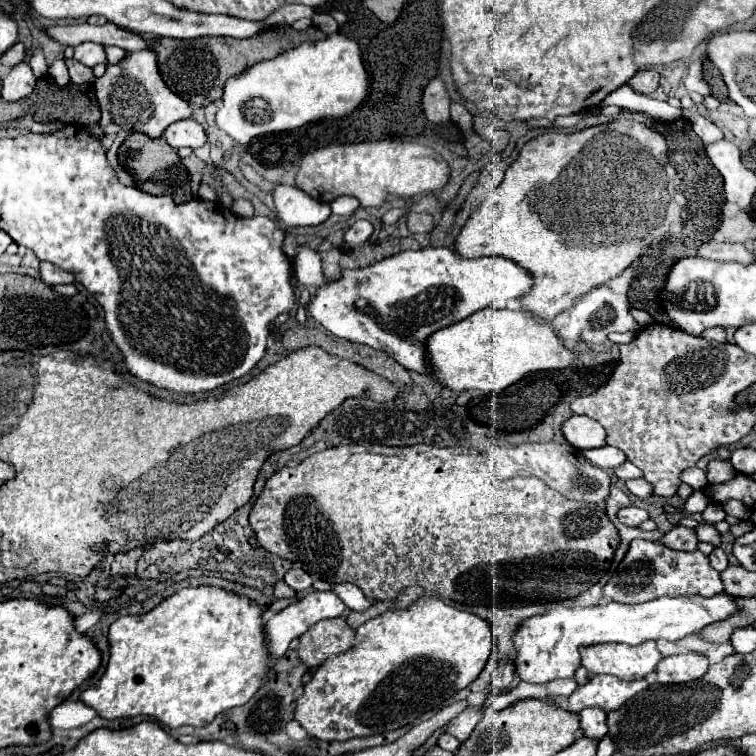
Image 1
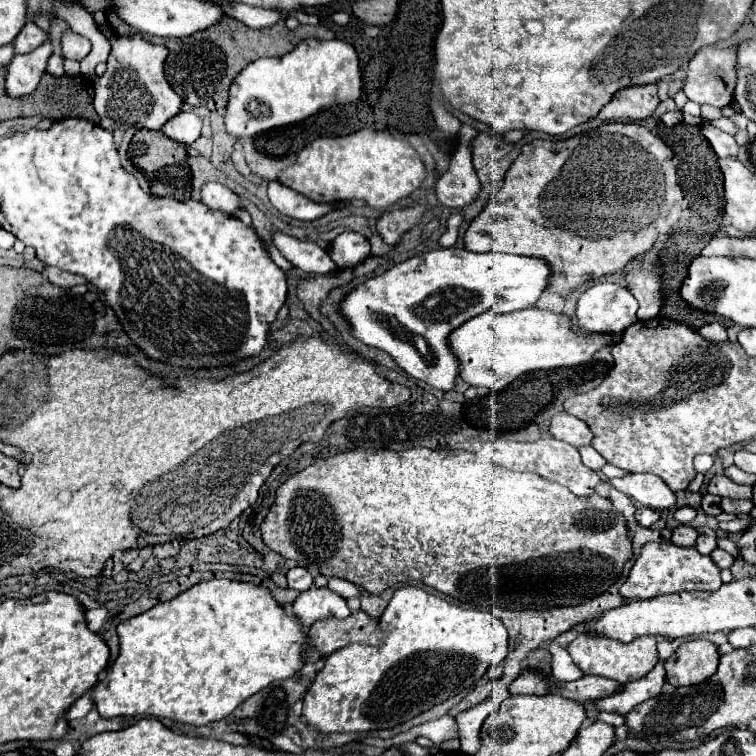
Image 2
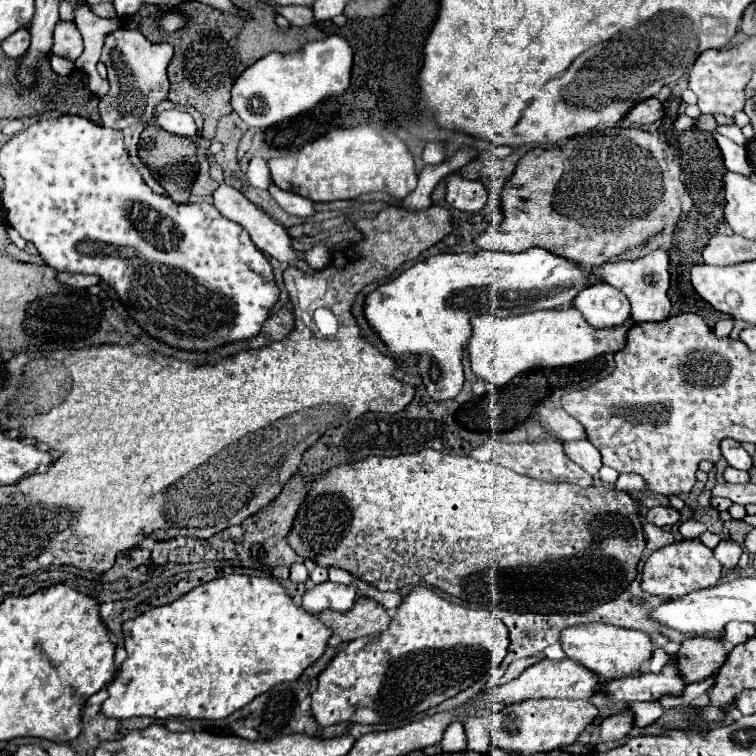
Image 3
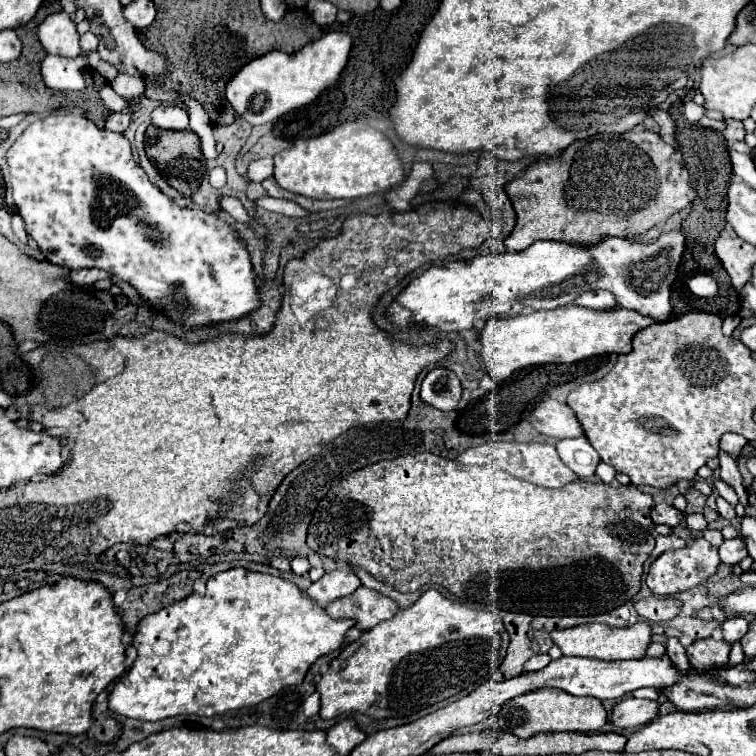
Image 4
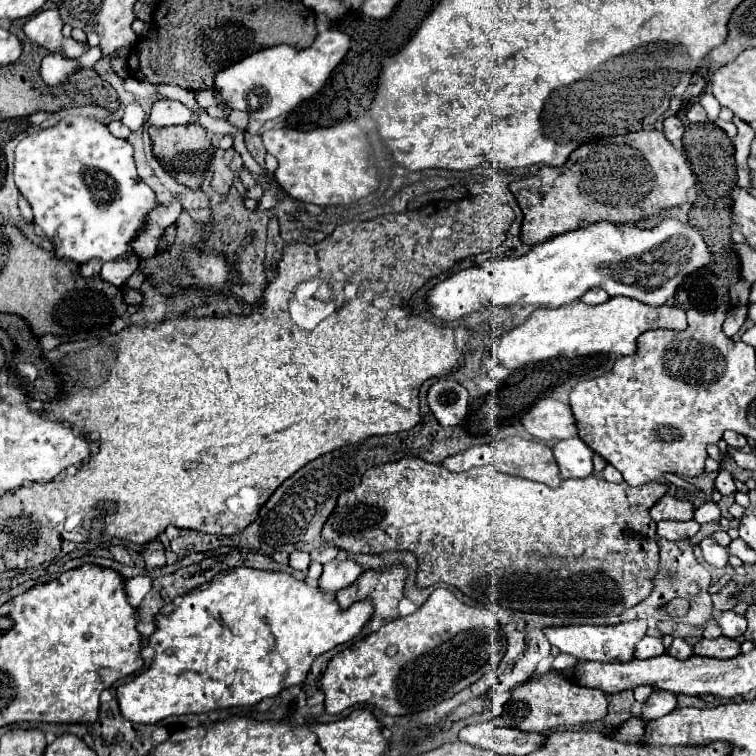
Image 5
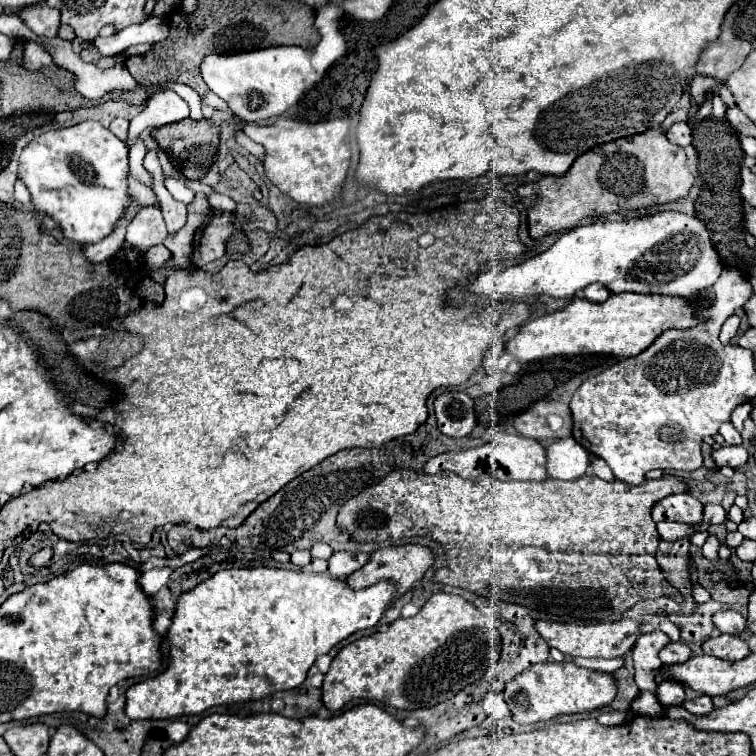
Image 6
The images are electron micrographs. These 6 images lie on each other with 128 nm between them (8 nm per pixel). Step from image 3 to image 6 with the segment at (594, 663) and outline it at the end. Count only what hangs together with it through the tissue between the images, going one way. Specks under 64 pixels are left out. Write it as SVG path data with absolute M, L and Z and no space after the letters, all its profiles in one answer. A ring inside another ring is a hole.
M624 618L618 622L604 622L604 624L560 624L560 622L552 622L552 620L536 620L536 630L540 632L540 636L546 640L546 644L550 648L558 648L562 654L572 656L572 658L616 658L616 656L624 656L636 642L636 634L638 634L638 622L634 622L632 618Z

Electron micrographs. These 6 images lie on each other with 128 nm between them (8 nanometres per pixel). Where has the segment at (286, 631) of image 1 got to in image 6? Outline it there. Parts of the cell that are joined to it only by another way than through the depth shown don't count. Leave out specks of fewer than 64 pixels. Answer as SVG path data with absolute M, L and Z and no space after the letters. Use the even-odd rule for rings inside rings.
M334 552L330 556L330 566L328 566L328 574L334 578L348 578L352 572L356 572L358 568L362 568L368 560L368 552Z

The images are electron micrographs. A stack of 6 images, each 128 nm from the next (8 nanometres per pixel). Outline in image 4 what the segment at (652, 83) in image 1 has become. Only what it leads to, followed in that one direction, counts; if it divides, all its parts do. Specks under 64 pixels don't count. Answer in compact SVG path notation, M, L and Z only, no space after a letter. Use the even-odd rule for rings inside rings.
M652 110L652 116L654 116L654 120L660 124L660 128L662 128L662 136L664 134L674 134L674 130L676 130L676 122L672 120L672 116L668 114L668 112L664 112L664 110Z

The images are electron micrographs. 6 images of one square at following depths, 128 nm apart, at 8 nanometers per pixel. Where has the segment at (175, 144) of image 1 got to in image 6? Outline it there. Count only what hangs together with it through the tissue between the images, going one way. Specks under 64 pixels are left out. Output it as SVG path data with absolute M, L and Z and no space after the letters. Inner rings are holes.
M158 90L148 98L146 108L130 122L126 146L132 148L132 144L140 138L142 130L148 126L166 126L184 118L188 118L188 104L174 90Z

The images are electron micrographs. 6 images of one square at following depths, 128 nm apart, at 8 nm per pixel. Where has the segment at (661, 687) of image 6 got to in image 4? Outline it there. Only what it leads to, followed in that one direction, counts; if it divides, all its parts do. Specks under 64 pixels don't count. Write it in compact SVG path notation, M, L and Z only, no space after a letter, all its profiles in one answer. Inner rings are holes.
M622 698L610 716L610 722L616 728L640 728L652 722L658 716L656 700L640 700L640 698Z

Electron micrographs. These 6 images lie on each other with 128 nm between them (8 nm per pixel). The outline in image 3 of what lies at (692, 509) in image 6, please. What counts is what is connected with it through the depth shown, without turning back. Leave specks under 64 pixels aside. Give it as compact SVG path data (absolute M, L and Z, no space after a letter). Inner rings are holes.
M656 506L656 508L648 510L646 518L654 526L674 526L678 522L678 518L680 518L680 512L674 510L672 506Z

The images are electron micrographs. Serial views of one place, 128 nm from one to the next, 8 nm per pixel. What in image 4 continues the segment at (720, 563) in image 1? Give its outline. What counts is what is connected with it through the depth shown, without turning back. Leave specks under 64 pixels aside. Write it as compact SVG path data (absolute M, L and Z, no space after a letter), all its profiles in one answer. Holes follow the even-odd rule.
M734 538L734 540L724 540L724 544L720 546L720 558L724 564L738 564L742 558L746 558L746 544L742 538Z

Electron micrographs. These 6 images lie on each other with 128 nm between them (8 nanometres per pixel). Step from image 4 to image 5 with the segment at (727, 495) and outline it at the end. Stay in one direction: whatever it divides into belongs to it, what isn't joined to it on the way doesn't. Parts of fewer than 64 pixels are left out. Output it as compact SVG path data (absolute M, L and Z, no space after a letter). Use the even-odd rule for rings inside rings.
M722 470L716 478L716 488L722 492L722 494L730 494L730 492L736 492L736 486L732 484L732 474Z

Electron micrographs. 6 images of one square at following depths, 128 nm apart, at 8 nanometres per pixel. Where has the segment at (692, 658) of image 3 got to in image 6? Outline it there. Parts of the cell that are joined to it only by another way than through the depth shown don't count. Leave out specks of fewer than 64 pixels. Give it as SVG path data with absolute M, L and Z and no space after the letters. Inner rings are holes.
M720 634L718 638L708 638L702 644L704 654L716 656L720 660L744 660L748 656L748 644L740 636L732 634Z

